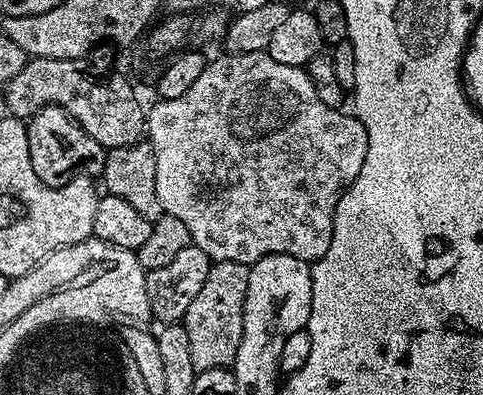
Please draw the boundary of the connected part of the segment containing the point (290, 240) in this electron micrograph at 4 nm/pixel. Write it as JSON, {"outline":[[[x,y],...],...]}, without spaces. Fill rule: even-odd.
{"outline":[[[260,50],[259,52],[243,52],[242,54],[222,53],[222,58],[217,58],[206,65],[203,76],[199,76],[199,80],[195,80],[195,84],[191,84],[191,88],[187,88],[187,92],[183,92],[183,96],[175,96],[175,100],[167,100],[162,98],[154,101],[153,107],[147,110],[147,141],[153,148],[153,159],[155,160],[155,192],[159,196],[159,204],[162,211],[171,216],[179,216],[179,220],[183,220],[183,224],[187,224],[187,232],[189,233],[190,243],[198,246],[202,252],[208,256],[213,262],[222,262],[223,260],[235,260],[236,262],[244,262],[252,264],[259,261],[263,256],[271,256],[272,254],[286,254],[287,256],[295,256],[299,260],[310,264],[317,261],[327,252],[327,248],[331,248],[331,232],[333,231],[333,210],[337,207],[337,201],[343,196],[343,192],[347,190],[355,180],[355,176],[359,176],[359,168],[363,168],[363,160],[367,156],[367,132],[363,128],[363,124],[352,113],[345,114],[344,109],[336,110],[327,104],[323,104],[323,100],[319,100],[319,92],[315,92],[315,84],[309,79],[308,69],[292,66],[291,64],[279,64],[279,60],[271,60],[268,52]]]}

